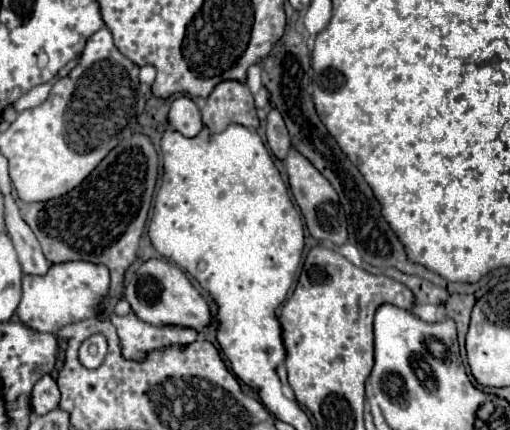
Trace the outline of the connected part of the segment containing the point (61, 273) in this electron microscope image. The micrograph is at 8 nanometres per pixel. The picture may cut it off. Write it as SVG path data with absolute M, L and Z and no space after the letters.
M91 261L53 263L45 275L23 275L23 295L17 305L19 319L41 333L55 333L67 323L79 323L95 315L109 293L109 269Z

